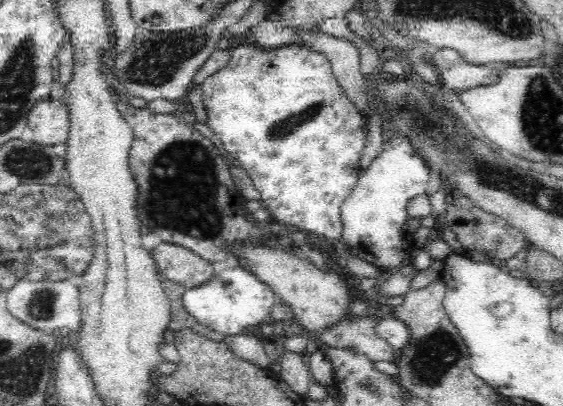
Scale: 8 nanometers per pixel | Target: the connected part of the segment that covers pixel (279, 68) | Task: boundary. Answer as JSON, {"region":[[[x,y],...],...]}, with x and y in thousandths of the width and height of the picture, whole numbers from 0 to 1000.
{"region":[[[430,106],[410,123],[407,158],[400,167],[389,170],[389,177],[382,177],[382,182],[371,187],[355,212],[361,224],[361,259],[364,259],[364,273],[368,273],[368,291],[371,293],[368,308],[393,342],[393,350],[400,360],[405,394],[410,401],[421,404],[446,436],[449,456],[460,470],[467,510],[478,517],[478,525],[488,534],[487,547],[528,557],[531,571],[556,571],[574,576],[581,586],[602,589],[606,571],[609,571],[609,547],[604,527],[607,498],[623,478],[638,431],[645,424],[639,394],[652,342],[654,291],[639,278],[634,261],[606,219],[606,212],[591,185],[584,145],[574,131],[549,121],[536,108],[531,113],[513,108],[487,121],[471,121]]]}

